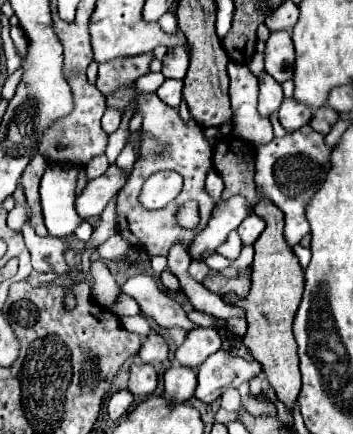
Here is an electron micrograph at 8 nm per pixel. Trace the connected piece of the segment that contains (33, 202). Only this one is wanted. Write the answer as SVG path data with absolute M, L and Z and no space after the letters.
M37 153L37 155L29 161L27 169L25 169L23 175L21 175L21 185L23 185L23 189L25 189L27 207L29 207L29 211L31 211L31 225L35 227L35 231L37 231L39 235L47 235L47 229L45 229L45 225L43 225L41 201L39 201L39 183L41 183L41 177L43 177L45 169L47 169L47 159L45 159L41 153Z

